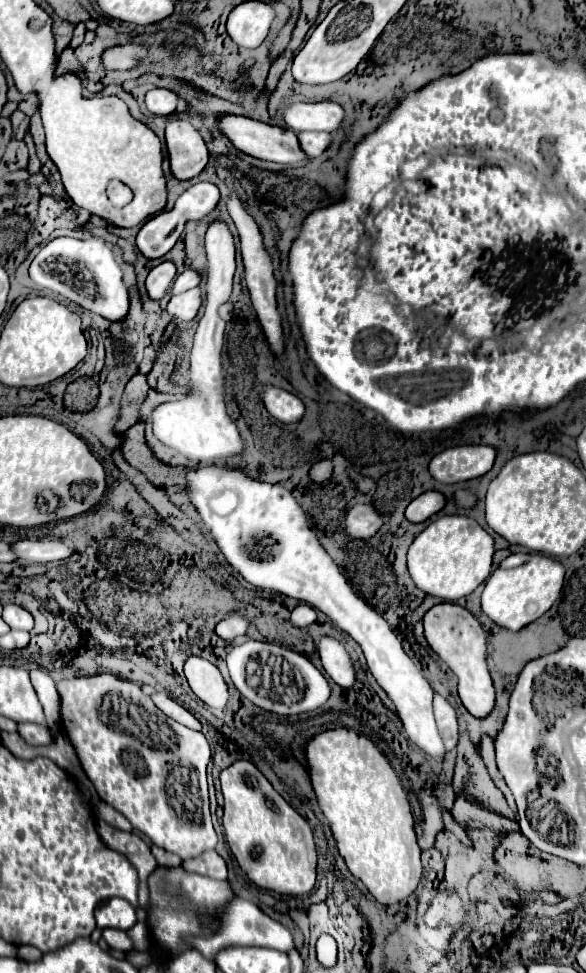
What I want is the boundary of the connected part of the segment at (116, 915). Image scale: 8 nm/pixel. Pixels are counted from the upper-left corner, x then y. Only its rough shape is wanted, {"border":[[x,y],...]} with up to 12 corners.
{"border":[[113,897],[97,907],[97,927],[129,931],[137,911]]}

